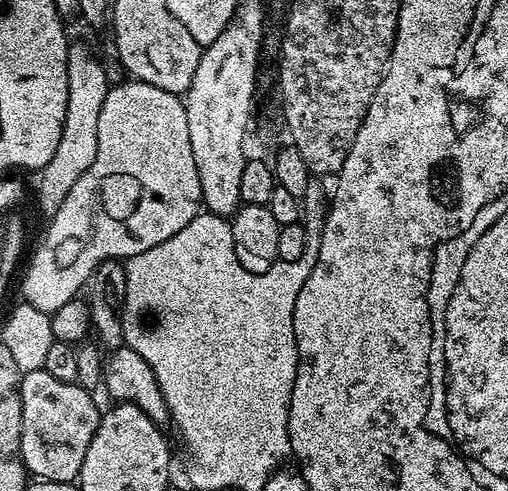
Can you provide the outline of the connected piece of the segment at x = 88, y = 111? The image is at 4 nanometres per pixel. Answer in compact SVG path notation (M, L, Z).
M69 45L68 48L68 95L66 96L66 120L62 124L62 140L58 149L50 156L50 164L38 171L36 202L44 216L58 212L66 192L74 188L78 176L90 168L94 156L98 156L98 116L102 112L102 100L106 100L110 89L108 71L92 58L84 46Z

